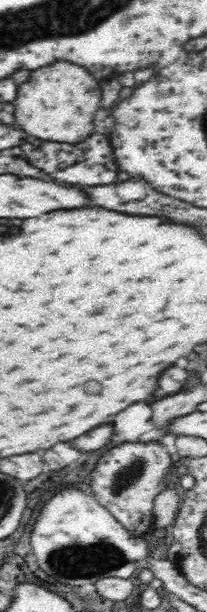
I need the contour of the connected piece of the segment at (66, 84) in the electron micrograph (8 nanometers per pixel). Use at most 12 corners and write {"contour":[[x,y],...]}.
{"contour":[[52,61],[18,85],[16,119],[32,137],[90,137],[101,79]]}

